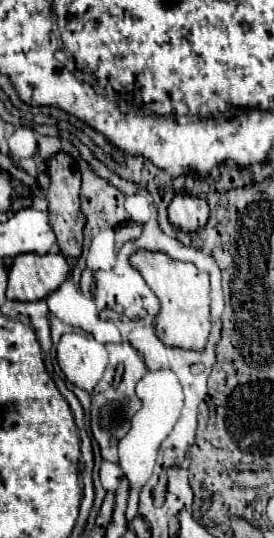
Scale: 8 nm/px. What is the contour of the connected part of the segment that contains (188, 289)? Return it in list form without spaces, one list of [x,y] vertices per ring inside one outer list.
[[[143,248],[135,250],[129,262],[161,300],[161,310],[155,318],[155,332],[159,340],[163,340],[163,344],[167,344],[169,348],[203,350],[207,344],[207,336],[211,332],[211,298],[207,272],[201,272],[191,262],[171,260],[165,252],[147,252]]]

